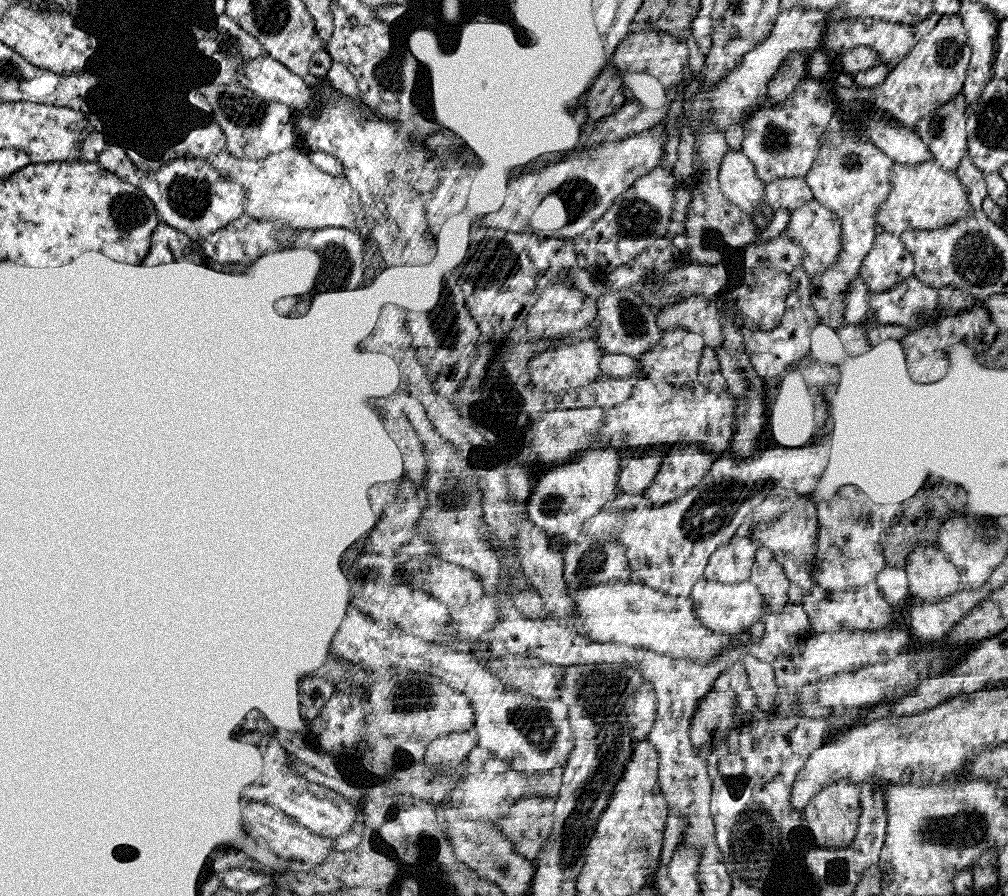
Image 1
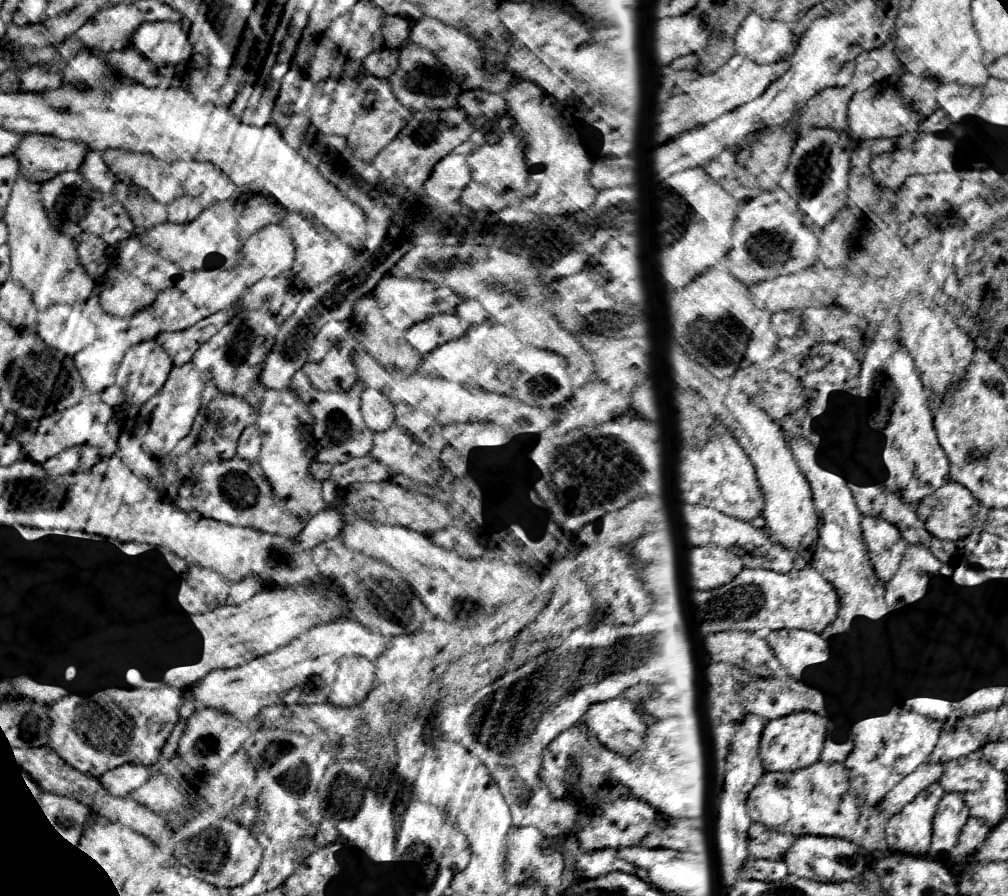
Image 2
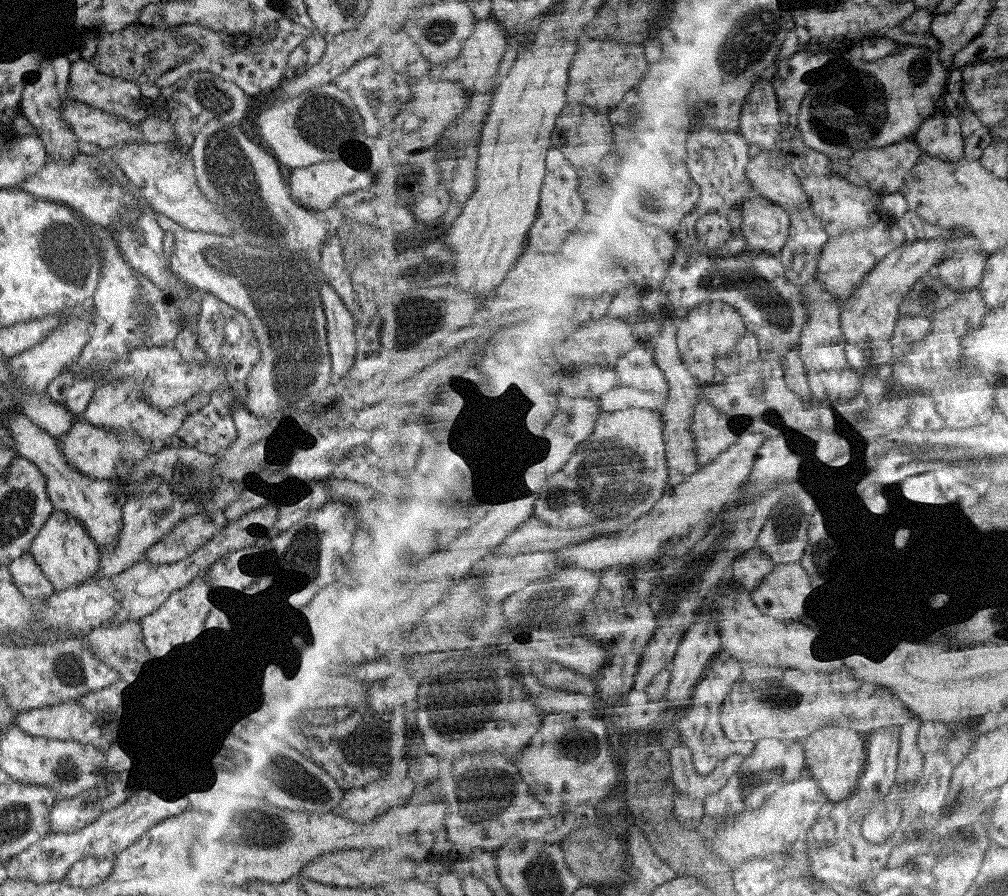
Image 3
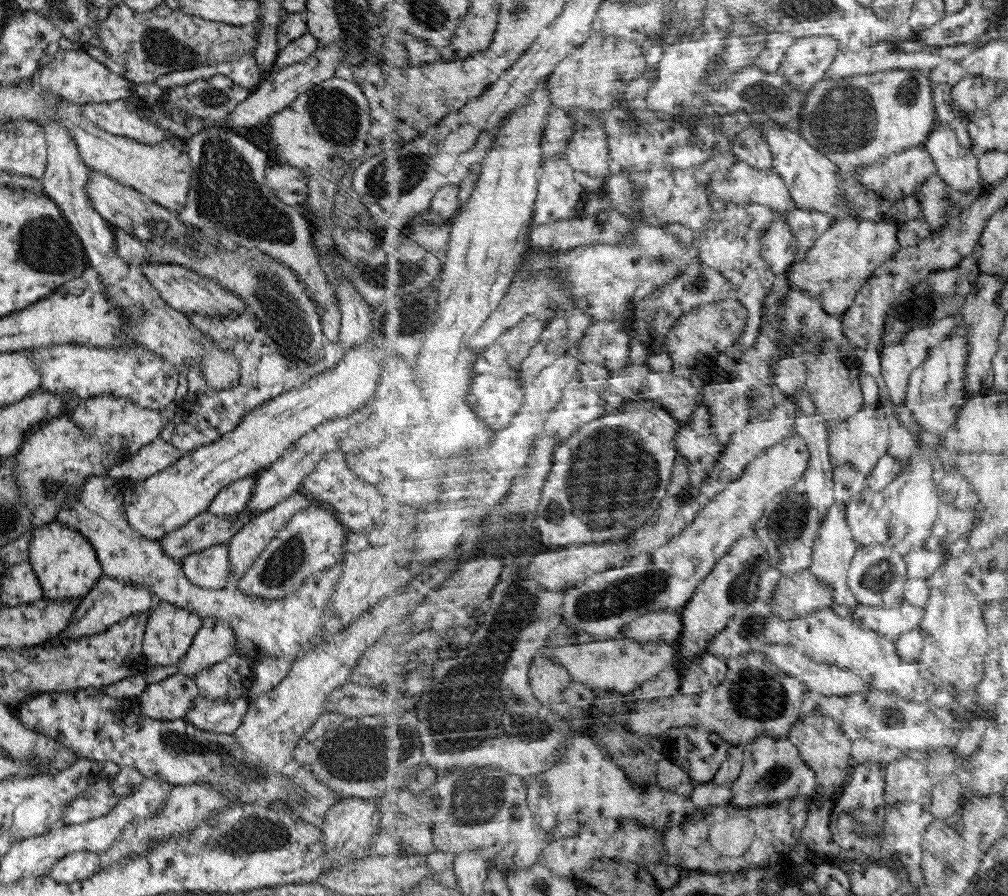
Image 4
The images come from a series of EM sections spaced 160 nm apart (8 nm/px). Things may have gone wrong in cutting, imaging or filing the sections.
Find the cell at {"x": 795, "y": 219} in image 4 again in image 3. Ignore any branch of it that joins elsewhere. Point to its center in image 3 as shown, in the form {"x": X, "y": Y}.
{"x": 807, "y": 238}

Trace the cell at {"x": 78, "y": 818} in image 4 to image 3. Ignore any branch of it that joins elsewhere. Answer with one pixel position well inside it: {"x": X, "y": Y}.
{"x": 69, "y": 815}

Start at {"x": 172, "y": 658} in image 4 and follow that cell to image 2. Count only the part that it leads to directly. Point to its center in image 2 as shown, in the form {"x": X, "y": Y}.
{"x": 507, "y": 724}

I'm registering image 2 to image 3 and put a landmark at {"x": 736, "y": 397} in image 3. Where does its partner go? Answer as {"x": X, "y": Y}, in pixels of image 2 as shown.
{"x": 342, "y": 301}

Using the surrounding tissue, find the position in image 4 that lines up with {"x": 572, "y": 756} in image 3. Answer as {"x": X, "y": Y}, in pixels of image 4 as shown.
{"x": 568, "y": 763}

